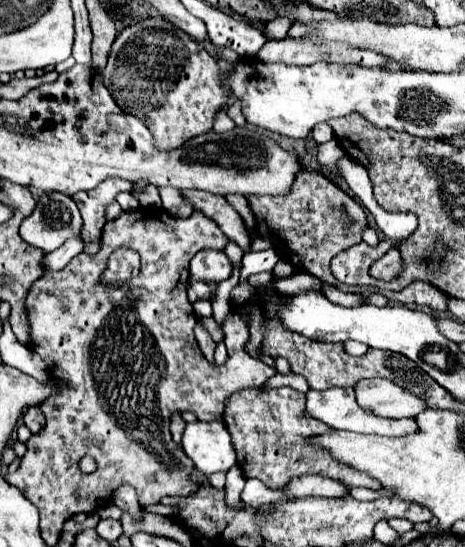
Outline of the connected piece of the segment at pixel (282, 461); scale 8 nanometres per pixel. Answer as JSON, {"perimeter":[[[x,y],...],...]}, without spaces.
{"perimeter":[[[276,388],[276,390],[240,390],[230,396],[224,410],[224,424],[232,434],[234,448],[238,454],[238,464],[246,478],[258,478],[268,488],[278,490],[282,482],[290,482],[290,478],[302,474],[322,474],[332,480],[342,482],[346,488],[366,486],[378,490],[378,480],[368,474],[360,474],[358,470],[334,460],[326,450],[312,448],[306,444],[306,438],[312,434],[324,434],[330,428],[314,418],[302,414],[306,396],[292,388]]]}

